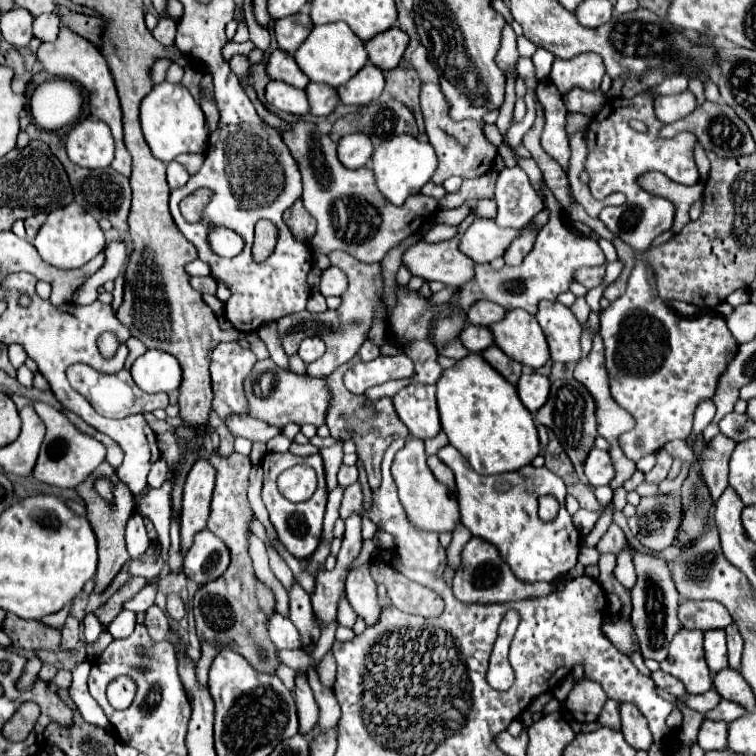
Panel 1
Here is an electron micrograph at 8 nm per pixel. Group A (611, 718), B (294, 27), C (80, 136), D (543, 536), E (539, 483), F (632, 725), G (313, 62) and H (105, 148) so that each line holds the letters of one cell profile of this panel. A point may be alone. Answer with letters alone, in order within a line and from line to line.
A
B
C H
D E
F
G

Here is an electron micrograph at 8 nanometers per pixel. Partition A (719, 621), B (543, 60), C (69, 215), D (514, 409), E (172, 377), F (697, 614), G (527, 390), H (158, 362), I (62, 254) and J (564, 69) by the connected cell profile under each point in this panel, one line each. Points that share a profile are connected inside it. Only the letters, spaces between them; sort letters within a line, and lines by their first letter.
A F
B
C I
D
E H
G
J

